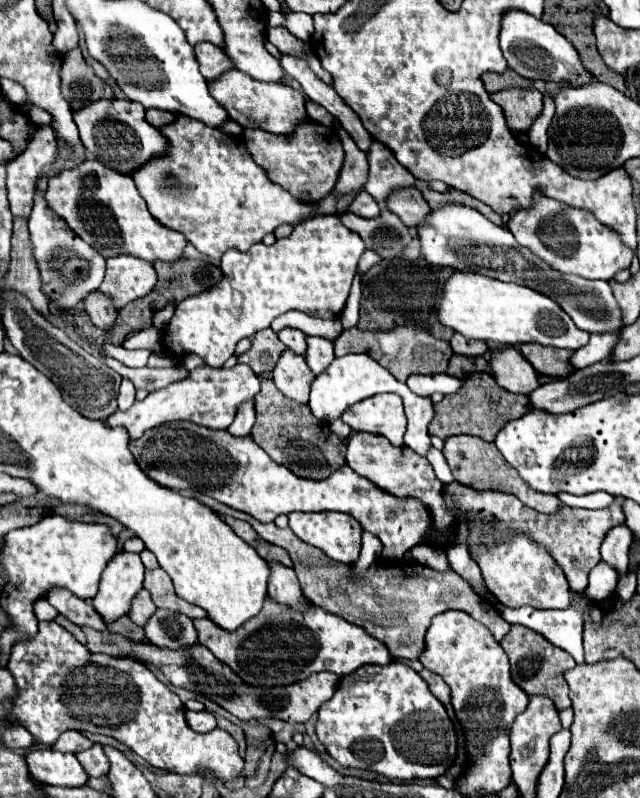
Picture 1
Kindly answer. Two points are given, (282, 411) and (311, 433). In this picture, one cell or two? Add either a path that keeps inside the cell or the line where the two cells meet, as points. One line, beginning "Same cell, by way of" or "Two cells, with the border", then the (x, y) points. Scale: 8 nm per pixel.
Same cell, by way of (297, 424)

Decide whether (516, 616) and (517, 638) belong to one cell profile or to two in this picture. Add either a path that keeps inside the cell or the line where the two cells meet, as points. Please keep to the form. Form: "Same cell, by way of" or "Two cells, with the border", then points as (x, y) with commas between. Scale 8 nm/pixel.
Two cells, with the border (511, 625), (526, 626), (537, 632), (537, 634), (541, 634), (553, 646), (558, 646), (561, 650), (568, 652), (575, 659), (576, 664)

